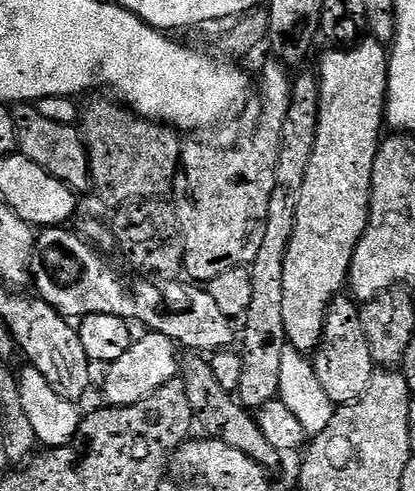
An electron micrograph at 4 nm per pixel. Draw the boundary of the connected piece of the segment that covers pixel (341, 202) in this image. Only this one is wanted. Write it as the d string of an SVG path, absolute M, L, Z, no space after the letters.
M366 39L348 52L325 53L319 60L319 68L317 67L319 78L317 142L313 146L313 158L309 158L309 170L305 173L305 186L301 190L301 202L297 206L297 226L293 226L293 238L285 254L283 279L285 298L281 309L281 314L285 317L288 345L304 354L314 353L319 347L323 337L325 314L333 298L347 288L347 275L353 262L353 250L357 250L357 242L361 242L361 234L365 234L371 209L373 162L377 158L377 150L385 132L389 52L378 40Z

